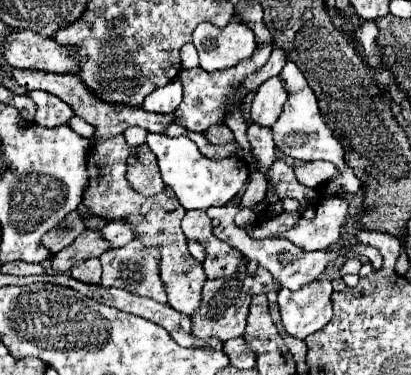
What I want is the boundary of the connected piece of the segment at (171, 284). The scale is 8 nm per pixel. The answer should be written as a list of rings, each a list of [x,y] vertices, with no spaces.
[[[116,136],[104,142],[98,142],[88,156],[88,172],[90,172],[90,184],[84,194],[84,206],[92,216],[104,218],[104,220],[124,220],[132,226],[134,238],[138,238],[148,248],[160,250],[160,278],[164,282],[164,290],[168,294],[168,304],[182,312],[182,314],[194,314],[196,306],[200,306],[200,290],[206,280],[204,268],[198,260],[192,258],[188,252],[188,242],[184,232],[180,230],[180,222],[186,214],[186,210],[180,206],[176,196],[168,190],[168,194],[158,194],[152,198],[144,198],[142,194],[136,194],[132,186],[128,186],[128,180],[124,178],[124,158],[128,158],[130,146],[126,144],[124,136]]]

